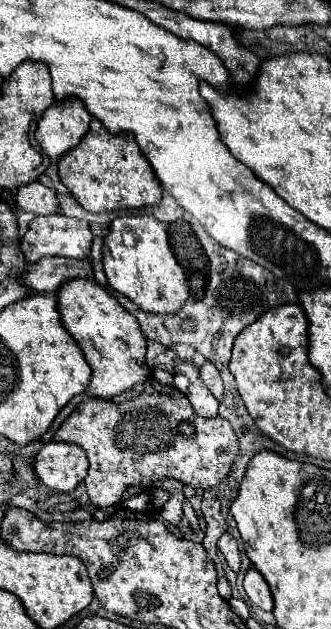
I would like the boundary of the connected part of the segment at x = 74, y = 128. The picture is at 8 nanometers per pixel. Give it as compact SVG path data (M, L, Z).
M67 99L51 105L37 121L35 139L41 151L51 159L59 161L63 153L73 149L83 135L89 131L91 115L79 99Z

